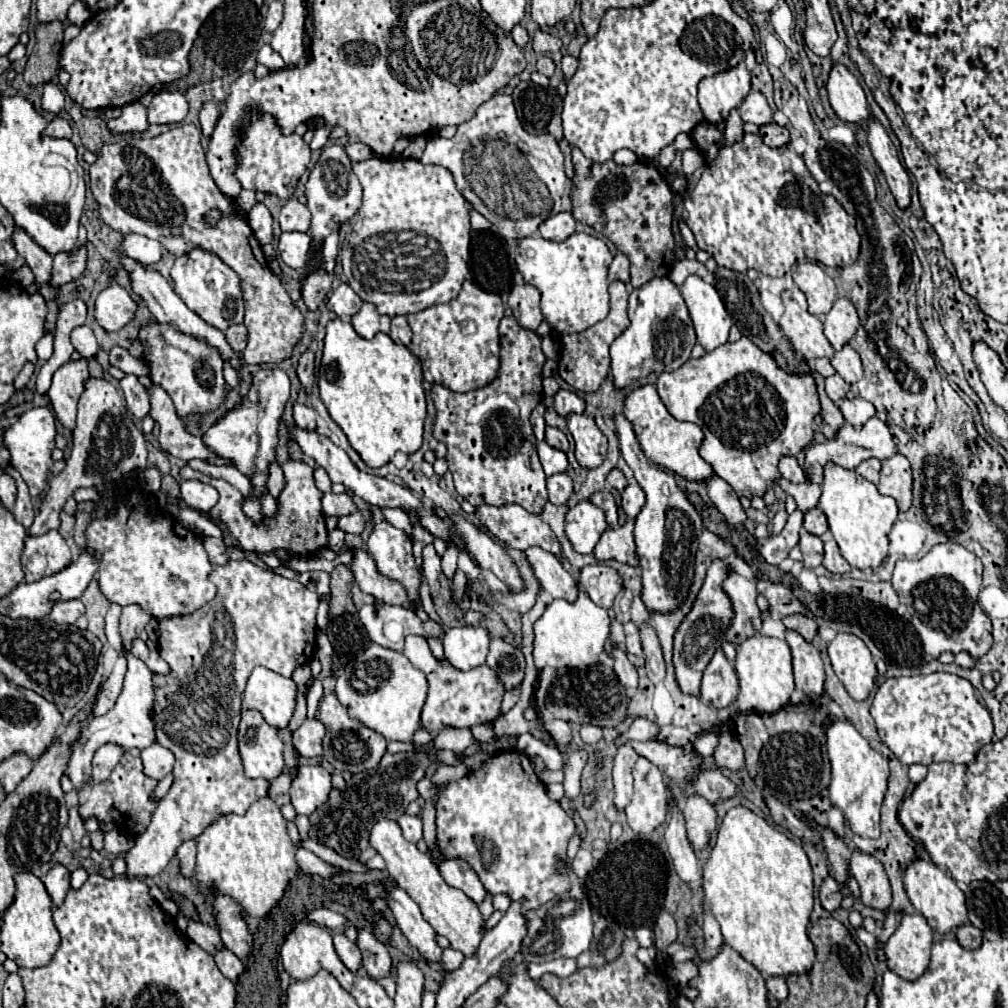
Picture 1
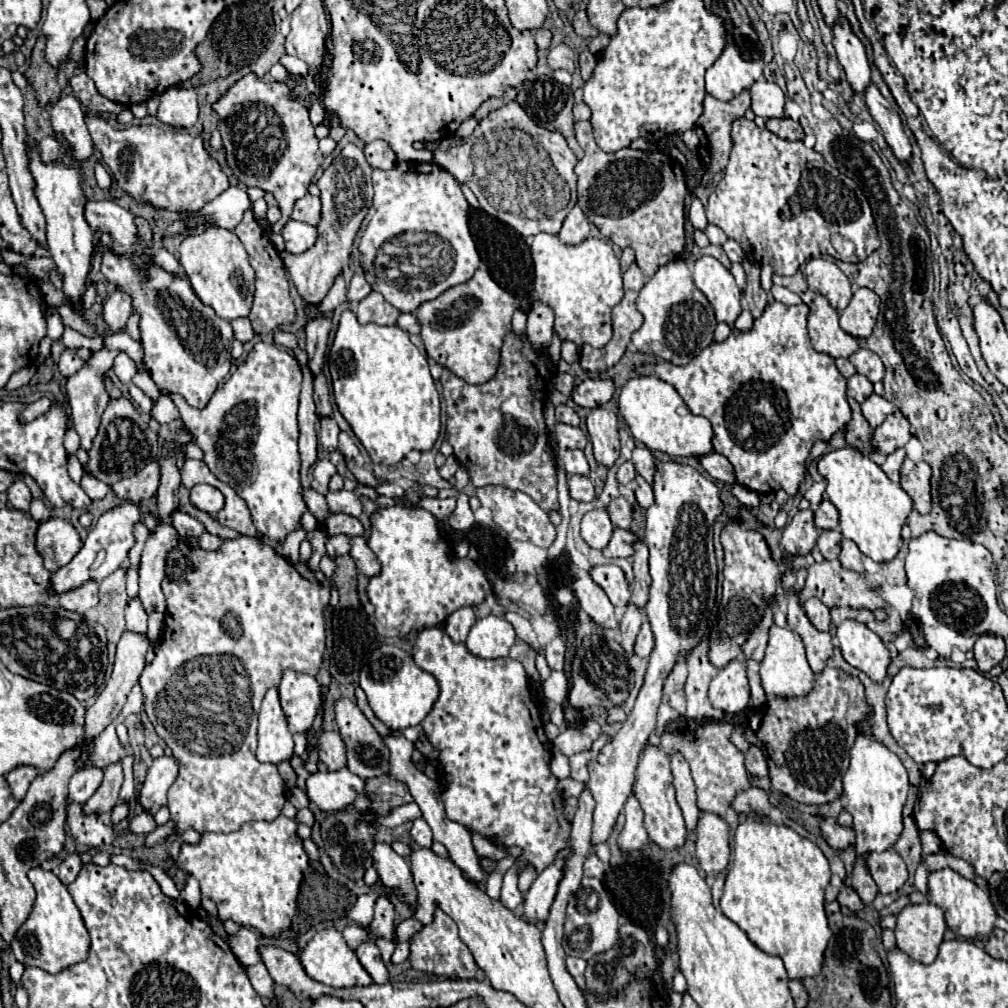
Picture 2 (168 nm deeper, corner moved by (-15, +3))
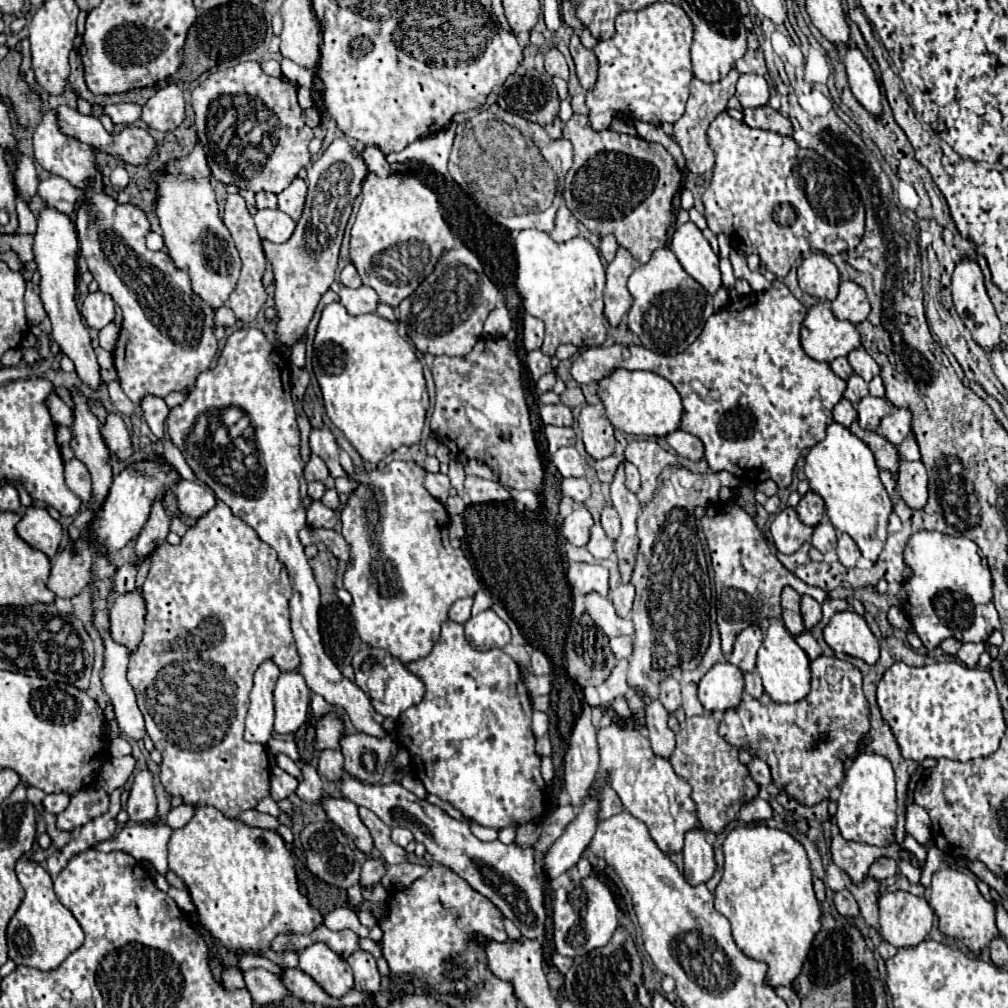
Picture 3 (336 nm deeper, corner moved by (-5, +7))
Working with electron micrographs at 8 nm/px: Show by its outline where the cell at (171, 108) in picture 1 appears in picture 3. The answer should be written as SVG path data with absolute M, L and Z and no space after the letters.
M176 83L160 87L144 105L140 117L150 129L174 131L184 119L184 97Z

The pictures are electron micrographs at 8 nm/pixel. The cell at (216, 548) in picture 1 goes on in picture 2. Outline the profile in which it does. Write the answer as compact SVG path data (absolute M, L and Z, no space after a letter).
M204 531L200 537L198 537L198 545L202 547L202 549L206 549L206 551L220 551L220 545L224 543L224 539L220 539L218 535L212 535L212 533L208 533L208 531Z

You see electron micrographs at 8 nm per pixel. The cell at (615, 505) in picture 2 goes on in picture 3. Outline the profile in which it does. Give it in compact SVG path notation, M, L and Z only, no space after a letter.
M606 505L602 509L602 527L604 527L606 535L612 541L616 541L616 537L620 535L620 517L618 517L618 511L612 505Z

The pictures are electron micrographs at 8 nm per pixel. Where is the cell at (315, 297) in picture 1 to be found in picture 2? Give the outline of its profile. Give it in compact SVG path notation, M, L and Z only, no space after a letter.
M318 311L316 317L306 325L306 353L310 357L310 369L314 375L322 371L328 333L332 329L332 313L334 311Z

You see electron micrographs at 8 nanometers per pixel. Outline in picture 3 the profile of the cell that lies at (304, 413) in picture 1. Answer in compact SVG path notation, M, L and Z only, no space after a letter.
M312 429L310 433L310 449L314 455L318 455L332 477L346 477L346 471L342 469L342 465L338 463L338 445L334 441L334 435L330 433L330 429Z

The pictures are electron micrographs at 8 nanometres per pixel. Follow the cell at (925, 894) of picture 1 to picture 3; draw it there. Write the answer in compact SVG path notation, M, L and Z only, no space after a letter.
M942 867L932 875L930 885L930 907L934 909L938 917L938 929L942 935L952 937L960 941L964 947L968 947L974 955L980 955L992 939L1000 937L1000 931L994 923L996 919L996 903L984 899L984 895L978 891L978 885L974 881L974 875L962 869Z

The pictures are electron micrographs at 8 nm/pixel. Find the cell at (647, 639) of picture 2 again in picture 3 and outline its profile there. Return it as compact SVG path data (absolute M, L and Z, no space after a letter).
M612 637L610 649L616 659L628 659L632 653L632 637Z

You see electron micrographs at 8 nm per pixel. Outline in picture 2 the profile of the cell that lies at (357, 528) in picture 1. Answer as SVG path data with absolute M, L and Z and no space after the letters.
M338 513L338 515L330 515L330 519L326 521L326 529L328 529L328 535L364 535L364 525L360 523L360 519L356 517L350 517L350 515L344 515L344 513Z

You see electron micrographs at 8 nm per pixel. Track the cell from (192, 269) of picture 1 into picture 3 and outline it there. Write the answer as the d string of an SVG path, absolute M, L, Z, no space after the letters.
M196 145L194 151L186 157L172 159L164 165L164 169L152 173L158 195L156 215L164 233L168 253L174 259L174 265L190 275L192 291L200 295L212 309L218 309L226 303L228 295L238 283L240 257L230 231L218 217L218 203L208 177L210 169L206 165L202 145Z

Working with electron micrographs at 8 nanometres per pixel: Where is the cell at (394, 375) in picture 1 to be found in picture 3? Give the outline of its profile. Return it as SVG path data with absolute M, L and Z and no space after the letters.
M330 303L322 311L314 337L314 349L316 357L312 371L318 379L326 413L330 421L352 443L352 447L362 455L364 461L378 463L398 447L414 445L420 441L428 407L428 393L422 375L422 365L416 359L416 353L412 351L408 341L398 335L398 329L392 321L376 313L350 315L340 303Z

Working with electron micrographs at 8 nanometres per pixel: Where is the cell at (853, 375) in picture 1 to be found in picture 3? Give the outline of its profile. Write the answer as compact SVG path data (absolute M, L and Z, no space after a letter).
M860 347L860 349L854 349L850 355L848 355L848 361L854 369L856 375L860 375L864 381L870 381L872 377L876 377L880 373L880 367L878 363Z

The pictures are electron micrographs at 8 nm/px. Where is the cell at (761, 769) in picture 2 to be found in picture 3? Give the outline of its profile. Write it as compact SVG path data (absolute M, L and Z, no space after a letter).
M752 759L752 763L748 765L754 781L760 785L760 787L768 787L772 783L772 777L770 777L770 769L764 761L758 761L758 759Z

